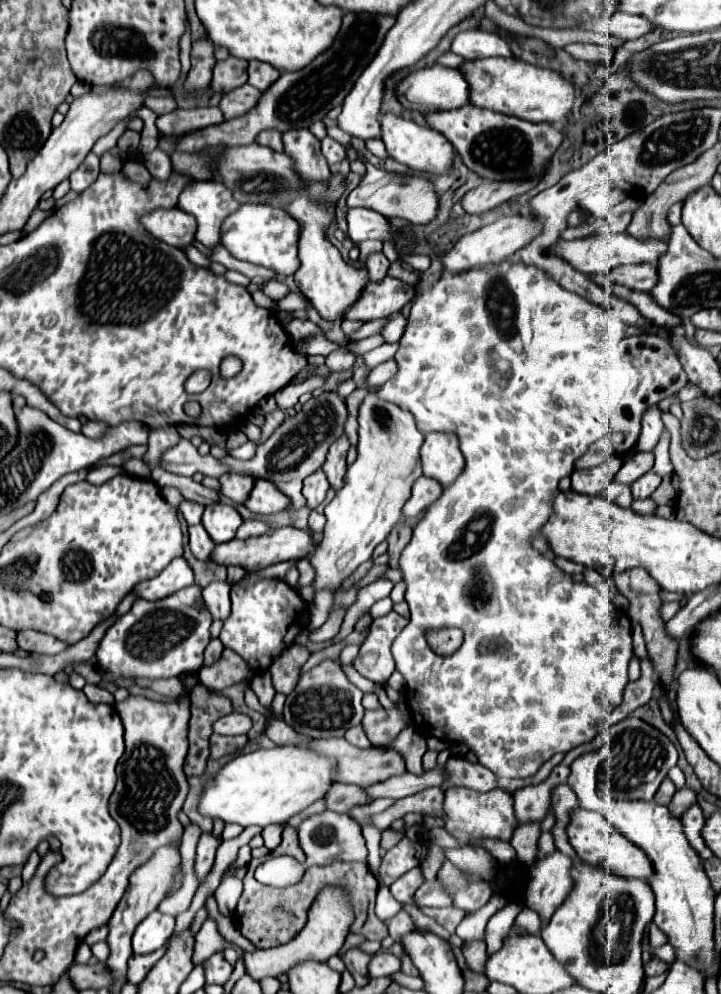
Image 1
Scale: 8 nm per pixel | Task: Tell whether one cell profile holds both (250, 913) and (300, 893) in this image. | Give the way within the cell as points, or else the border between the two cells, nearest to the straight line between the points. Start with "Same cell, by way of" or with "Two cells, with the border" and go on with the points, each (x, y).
Same cell, by way of (274, 899)

